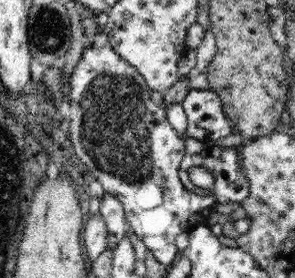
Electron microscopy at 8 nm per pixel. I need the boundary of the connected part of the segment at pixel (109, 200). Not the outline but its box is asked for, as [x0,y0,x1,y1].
[100,192,130,251]

